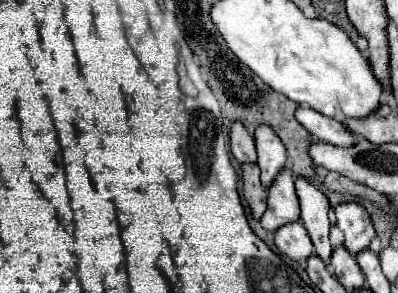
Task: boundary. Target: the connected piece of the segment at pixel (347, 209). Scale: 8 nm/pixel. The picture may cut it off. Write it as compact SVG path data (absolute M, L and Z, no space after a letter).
M343 203L335 207L337 213L337 227L345 235L345 249L351 255L365 251L375 237L375 229L367 211L359 203Z

